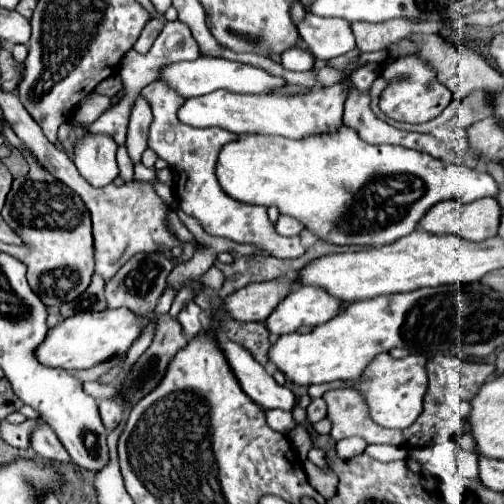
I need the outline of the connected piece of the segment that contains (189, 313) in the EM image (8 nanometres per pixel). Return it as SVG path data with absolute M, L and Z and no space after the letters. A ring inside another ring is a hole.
M188 301L184 305L184 309L178 313L178 321L182 323L182 329L188 335L188 339L192 339L194 335L198 335L204 329L202 327L202 309L194 301Z

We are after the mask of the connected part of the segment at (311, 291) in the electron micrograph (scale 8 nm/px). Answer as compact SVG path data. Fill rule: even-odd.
M298 287L272 311L268 331L272 335L286 335L300 327L316 327L340 315L342 309L344 301L322 287Z

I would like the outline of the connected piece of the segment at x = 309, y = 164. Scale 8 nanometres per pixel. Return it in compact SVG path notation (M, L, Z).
M340 127L340 131L332 133L332 135L316 135L316 137L306 137L306 139L286 139L286 137L276 137L276 135L270 135L270 137L264 137L264 135L244 135L238 141L228 143L226 147L222 147L220 159L218 159L218 167L216 167L216 175L218 175L218 181L220 181L222 189L230 197L234 197L234 199L238 199L242 203L252 203L252 205L264 205L264 207L272 207L274 205L274 207L278 207L280 213L296 217L306 229L314 231L320 239L324 239L328 243L334 243L334 245L380 247L384 243L358 243L358 241L398 241L400 237L412 233L418 227L418 221L426 215L426 211L430 207L434 207L436 203L440 203L440 201L454 199L454 197L476 197L476 199L482 199L482 197L496 197L498 195L498 185L492 179L492 175L488 175L486 171L468 169L468 167L458 165L458 163L446 163L442 159L430 157L428 153L414 151L414 149L408 149L408 147L398 147L398 145L368 145L366 141L358 139L358 133L354 129L350 129L350 127Z

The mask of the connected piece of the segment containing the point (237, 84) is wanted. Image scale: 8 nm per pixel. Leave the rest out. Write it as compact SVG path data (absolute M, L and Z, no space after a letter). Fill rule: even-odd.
M206 55L198 57L196 61L182 61L182 63L174 63L174 65L164 67L160 73L160 81L170 83L186 99L208 95L218 89L226 89L232 93L266 95L266 93L274 93L282 85L286 85L283 78L272 76L254 65L240 63L240 61L228 61L228 59L220 59L220 57L206 57Z

